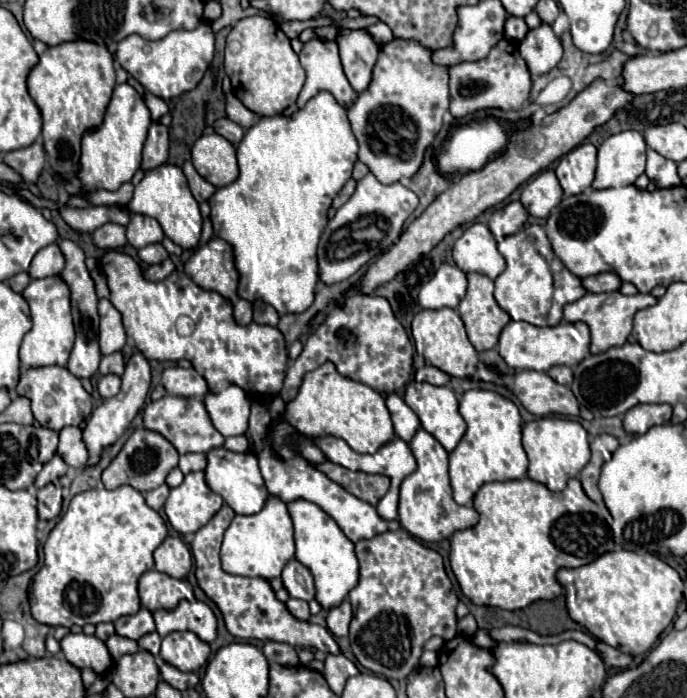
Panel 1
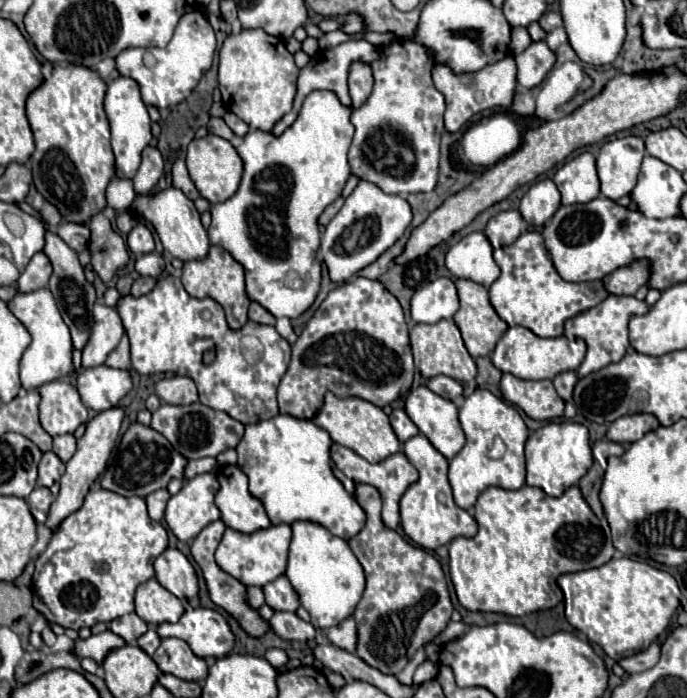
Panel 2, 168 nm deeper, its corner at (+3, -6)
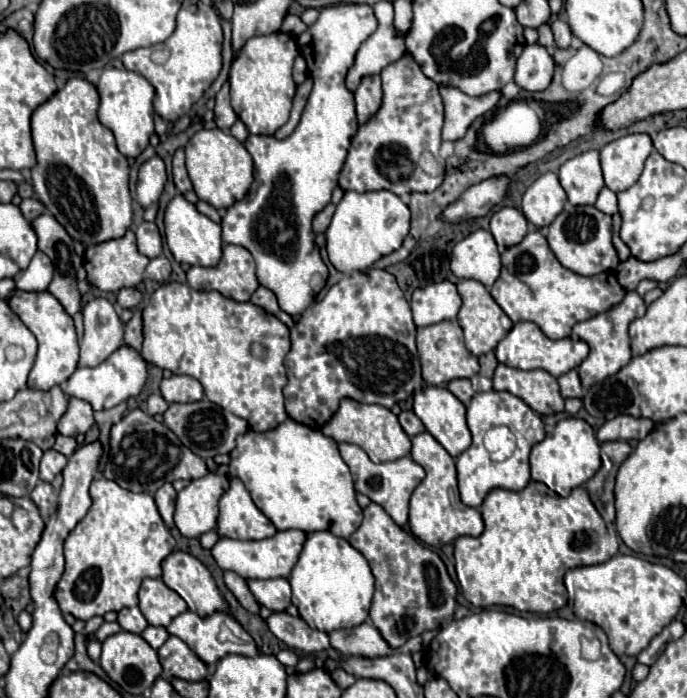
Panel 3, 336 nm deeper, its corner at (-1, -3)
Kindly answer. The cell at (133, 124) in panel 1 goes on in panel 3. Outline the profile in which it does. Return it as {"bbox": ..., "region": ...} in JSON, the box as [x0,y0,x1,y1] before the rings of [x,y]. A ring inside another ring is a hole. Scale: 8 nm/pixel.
{"bbox":[97,68,155,158],"region":[[[105,68],[97,82],[97,92],[99,92],[99,110],[97,110],[99,122],[115,134],[117,148],[123,156],[127,158],[139,156],[147,148],[149,136],[153,134],[153,114],[155,114],[153,86],[137,72],[129,72],[125,68]]]}

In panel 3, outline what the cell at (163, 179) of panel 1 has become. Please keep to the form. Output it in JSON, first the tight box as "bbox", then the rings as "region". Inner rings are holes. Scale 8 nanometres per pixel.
{"bbox":[165,194,223,266],"region":[[[177,194],[167,210],[165,210],[165,238],[167,246],[173,254],[173,258],[179,264],[189,264],[189,266],[217,266],[223,254],[223,238],[221,238],[221,226],[207,216],[199,214],[191,202],[183,198],[183,194]]]}

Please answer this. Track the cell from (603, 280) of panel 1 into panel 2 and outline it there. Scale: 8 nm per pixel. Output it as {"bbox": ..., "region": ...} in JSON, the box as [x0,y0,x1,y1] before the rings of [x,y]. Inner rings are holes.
{"bbox":[603,261,649,295],"region":[[[635,261],[629,267],[621,267],[607,277],[603,285],[609,295],[635,295],[635,291],[649,279],[649,265],[645,261]]]}

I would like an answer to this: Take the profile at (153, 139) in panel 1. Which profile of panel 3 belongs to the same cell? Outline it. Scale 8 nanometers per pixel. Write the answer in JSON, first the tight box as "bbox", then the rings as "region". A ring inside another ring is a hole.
{"bbox":[137,156,167,208],"region":[[[159,156],[149,158],[141,168],[139,168],[139,180],[137,180],[137,202],[141,208],[149,208],[155,204],[163,192],[167,174],[165,174],[165,164]]]}

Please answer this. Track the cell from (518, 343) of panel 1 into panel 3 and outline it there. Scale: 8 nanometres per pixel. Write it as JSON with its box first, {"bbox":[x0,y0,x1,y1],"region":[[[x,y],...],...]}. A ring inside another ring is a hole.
{"bbox":[495,322,589,378],"region":[[[517,322],[511,332],[497,344],[495,356],[501,364],[519,368],[519,370],[535,370],[541,368],[555,378],[577,368],[588,356],[589,346],[583,341],[573,342],[571,338],[561,338],[561,340],[551,340],[547,338],[533,322]]]}

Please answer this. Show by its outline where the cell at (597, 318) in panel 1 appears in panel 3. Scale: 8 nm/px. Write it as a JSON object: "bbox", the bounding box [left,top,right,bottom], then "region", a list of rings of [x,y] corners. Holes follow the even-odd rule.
{"bbox":[573,292,645,388],"region":[[[627,292],[623,302],[617,304],[615,308],[603,312],[603,314],[597,314],[585,322],[577,322],[573,326],[573,334],[577,334],[583,342],[589,344],[589,356],[581,362],[579,366],[579,378],[581,378],[581,384],[585,388],[605,380],[609,374],[617,374],[617,370],[621,370],[629,360],[631,360],[631,348],[629,348],[629,334],[627,334],[627,326],[635,320],[635,318],[641,318],[645,316],[645,302],[643,298],[637,294],[637,292]]]}

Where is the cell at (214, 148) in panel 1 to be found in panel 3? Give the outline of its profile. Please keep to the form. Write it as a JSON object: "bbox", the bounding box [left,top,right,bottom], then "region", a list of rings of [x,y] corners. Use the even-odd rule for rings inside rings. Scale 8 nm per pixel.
{"bbox":[185,128,253,210],"region":[[[219,128],[195,132],[185,146],[185,158],[195,194],[199,196],[199,200],[211,204],[217,210],[227,210],[229,206],[245,198],[249,186],[253,184],[251,154],[229,132],[223,132]]]}

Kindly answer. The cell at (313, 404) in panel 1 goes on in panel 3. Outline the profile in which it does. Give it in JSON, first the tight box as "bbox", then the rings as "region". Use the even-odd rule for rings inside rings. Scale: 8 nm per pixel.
{"bbox":[321,398,411,462],"region":[[[351,398],[341,400],[339,410],[321,428],[321,432],[333,438],[335,442],[349,442],[349,444],[361,446],[373,462],[397,460],[397,458],[409,456],[411,452],[411,438],[403,432],[397,416],[391,410],[387,410],[385,406],[377,406],[377,404],[361,404]]]}

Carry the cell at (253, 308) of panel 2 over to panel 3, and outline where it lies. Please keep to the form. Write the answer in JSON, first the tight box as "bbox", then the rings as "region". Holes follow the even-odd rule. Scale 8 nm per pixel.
{"bbox":[251,286,279,314],"region":[[[259,286],[259,288],[253,292],[251,302],[257,304],[257,306],[261,306],[261,308],[265,308],[265,310],[271,312],[271,314],[277,314],[277,312],[279,312],[279,304],[277,304],[275,294],[273,294],[269,288],[265,288],[265,286]]]}

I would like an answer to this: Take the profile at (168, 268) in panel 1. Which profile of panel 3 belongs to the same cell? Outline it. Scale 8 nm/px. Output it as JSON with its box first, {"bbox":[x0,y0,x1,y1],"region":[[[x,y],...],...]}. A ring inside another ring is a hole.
{"bbox":[117,288,141,310],"region":[[[123,288],[123,290],[117,292],[117,304],[119,304],[121,308],[131,310],[131,308],[135,308],[139,302],[141,302],[141,292],[139,292],[137,288]]]}

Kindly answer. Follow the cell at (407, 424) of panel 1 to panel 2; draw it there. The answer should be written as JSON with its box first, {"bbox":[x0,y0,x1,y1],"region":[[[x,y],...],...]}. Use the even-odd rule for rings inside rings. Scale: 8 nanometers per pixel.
{"bbox":[389,409,419,443],"region":[[[393,409],[389,419],[391,419],[391,427],[393,427],[393,431],[395,431],[395,435],[401,443],[405,443],[407,439],[419,435],[417,425],[407,417],[407,413],[403,409]]]}

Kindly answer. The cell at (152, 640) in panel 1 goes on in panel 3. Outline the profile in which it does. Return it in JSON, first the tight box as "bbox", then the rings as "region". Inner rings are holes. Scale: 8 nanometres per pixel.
{"bbox":[141,626,169,650],"region":[[[147,626],[145,632],[143,632],[141,636],[149,642],[151,648],[157,650],[157,648],[159,648],[167,638],[169,638],[169,632],[167,632],[165,628],[161,628],[161,626],[159,626],[159,628],[155,628],[155,626]]]}

